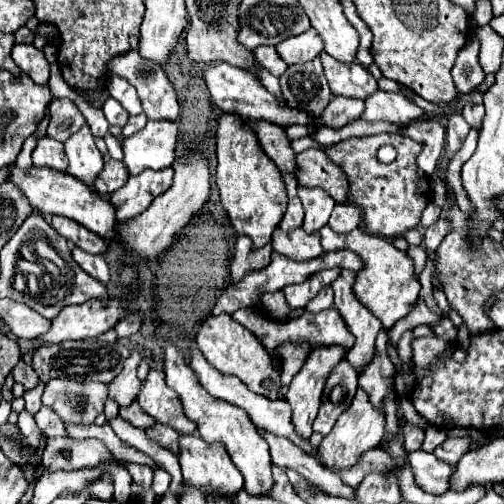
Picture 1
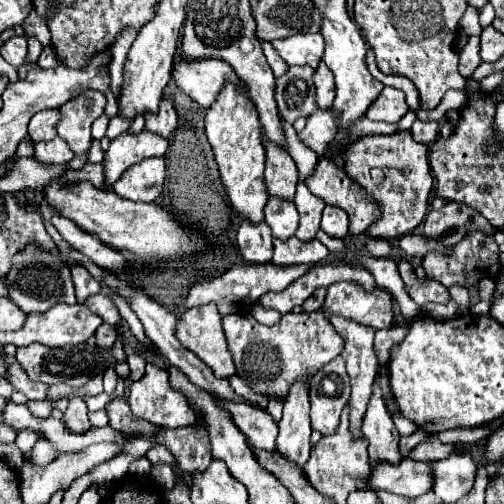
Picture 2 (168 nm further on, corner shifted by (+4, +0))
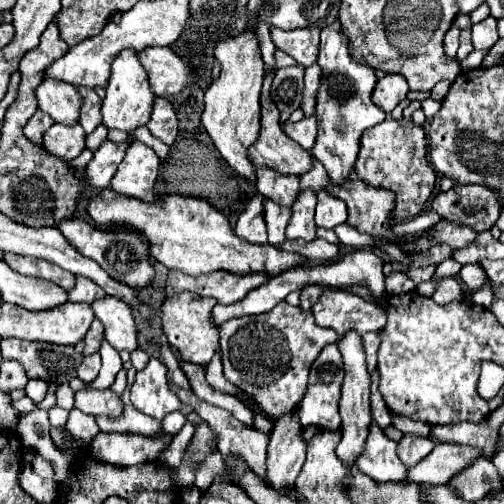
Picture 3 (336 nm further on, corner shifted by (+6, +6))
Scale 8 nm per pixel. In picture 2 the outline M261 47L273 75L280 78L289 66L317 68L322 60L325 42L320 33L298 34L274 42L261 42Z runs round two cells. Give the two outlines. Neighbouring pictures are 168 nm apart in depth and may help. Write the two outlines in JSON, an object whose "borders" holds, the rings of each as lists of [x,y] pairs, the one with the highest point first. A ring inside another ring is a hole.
{"borders":[[[[320,33],[291,35],[290,38],[274,40],[271,45],[288,66],[317,68],[325,50],[324,38]]],[[[261,42],[261,47],[263,49],[263,55],[266,56],[266,60],[272,70],[273,75],[275,78],[280,78],[280,76],[286,73],[289,66],[287,63],[283,62],[283,59],[279,58],[278,53],[274,50],[271,42]]]]}

